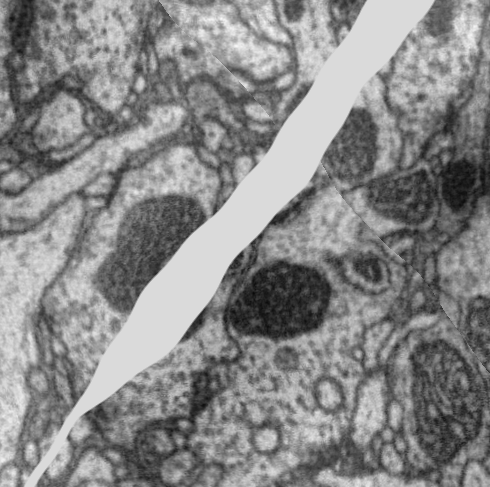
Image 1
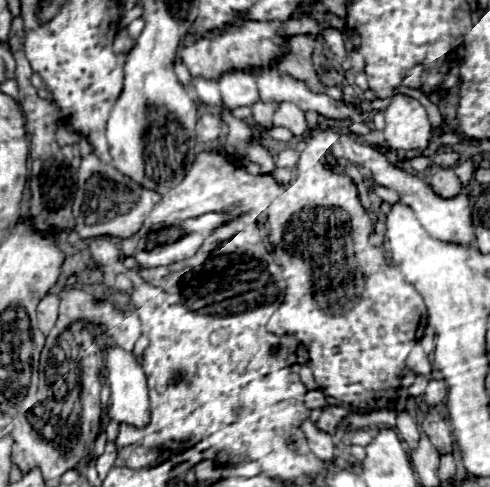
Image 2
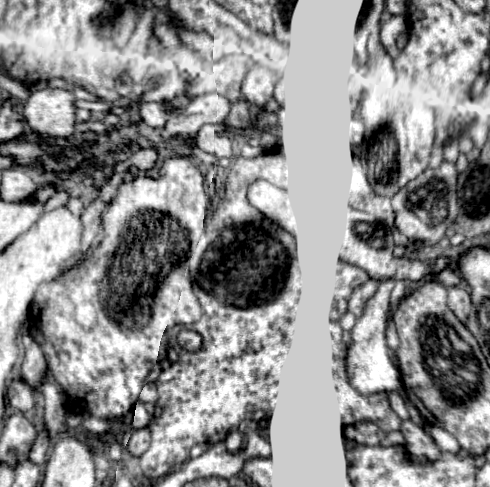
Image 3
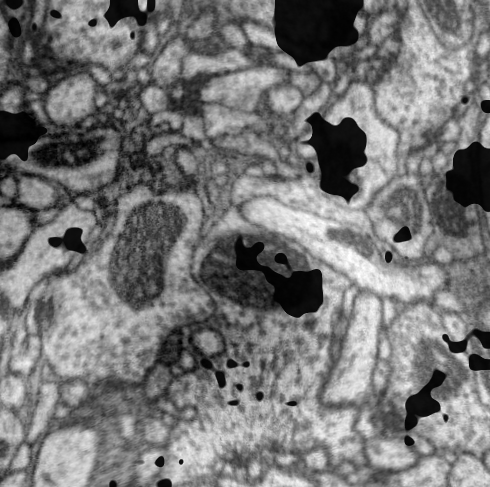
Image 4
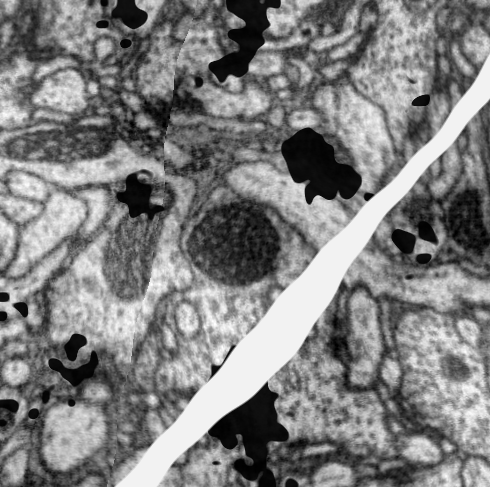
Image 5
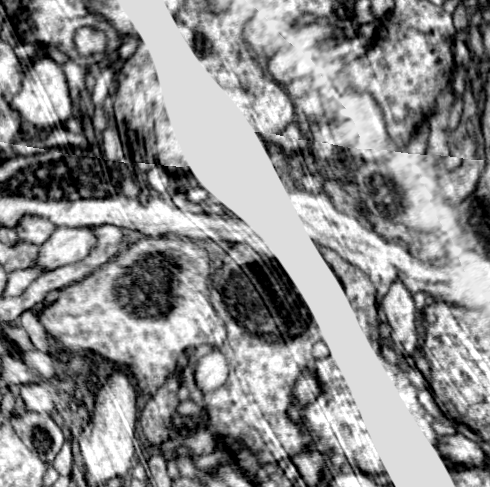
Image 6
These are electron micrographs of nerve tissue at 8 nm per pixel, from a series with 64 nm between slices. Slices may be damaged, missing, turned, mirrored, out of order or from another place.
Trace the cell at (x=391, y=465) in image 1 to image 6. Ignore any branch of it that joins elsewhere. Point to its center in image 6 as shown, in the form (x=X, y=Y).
(x=465, y=452)

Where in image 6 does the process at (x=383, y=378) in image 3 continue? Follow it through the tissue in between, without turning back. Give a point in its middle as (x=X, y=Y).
(x=399, y=305)

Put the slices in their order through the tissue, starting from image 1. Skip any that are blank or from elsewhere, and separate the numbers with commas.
1, 2, 3, 4, 5, 6

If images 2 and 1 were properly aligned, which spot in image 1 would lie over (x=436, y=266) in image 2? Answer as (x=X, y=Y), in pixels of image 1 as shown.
(x=27, y=257)

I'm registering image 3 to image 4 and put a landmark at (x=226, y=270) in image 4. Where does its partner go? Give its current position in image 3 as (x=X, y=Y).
(x=219, y=268)

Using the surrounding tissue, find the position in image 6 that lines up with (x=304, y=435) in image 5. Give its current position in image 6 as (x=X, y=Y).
(x=310, y=447)

